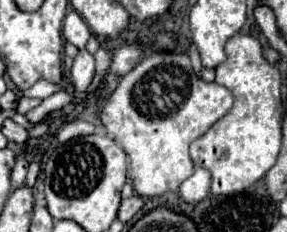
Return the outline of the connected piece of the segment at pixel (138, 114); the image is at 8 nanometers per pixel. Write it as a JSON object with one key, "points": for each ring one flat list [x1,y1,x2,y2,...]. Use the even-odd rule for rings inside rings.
{"points":[[184,52,150,54,126,74,100,112,100,120,130,160,130,180,138,196,150,198,172,190,194,174,188,146,232,108,232,94,220,84,200,80]]}

